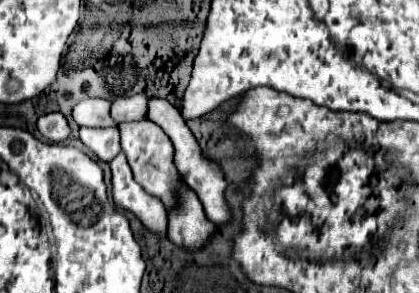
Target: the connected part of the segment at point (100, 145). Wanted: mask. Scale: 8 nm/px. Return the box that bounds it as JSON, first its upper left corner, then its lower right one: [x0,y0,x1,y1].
[79,128,121,162]

